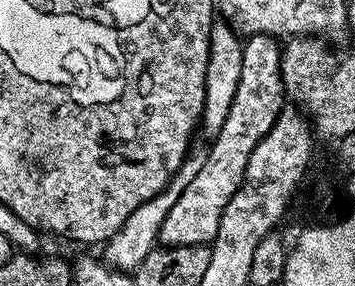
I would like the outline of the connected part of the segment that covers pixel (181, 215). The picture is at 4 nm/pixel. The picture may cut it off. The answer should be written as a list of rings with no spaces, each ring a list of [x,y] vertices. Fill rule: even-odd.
[[[252,35],[243,43],[241,81],[237,85],[233,105],[229,105],[229,117],[225,117],[225,125],[221,125],[219,132],[210,140],[201,173],[185,185],[181,197],[177,197],[173,209],[169,209],[159,230],[158,242],[162,246],[201,247],[214,243],[221,225],[221,213],[225,213],[225,205],[229,205],[233,193],[237,193],[241,185],[245,165],[249,165],[249,153],[253,153],[261,137],[273,129],[285,107],[281,73],[281,61],[285,55],[279,52],[279,43],[278,38],[270,35]]]

